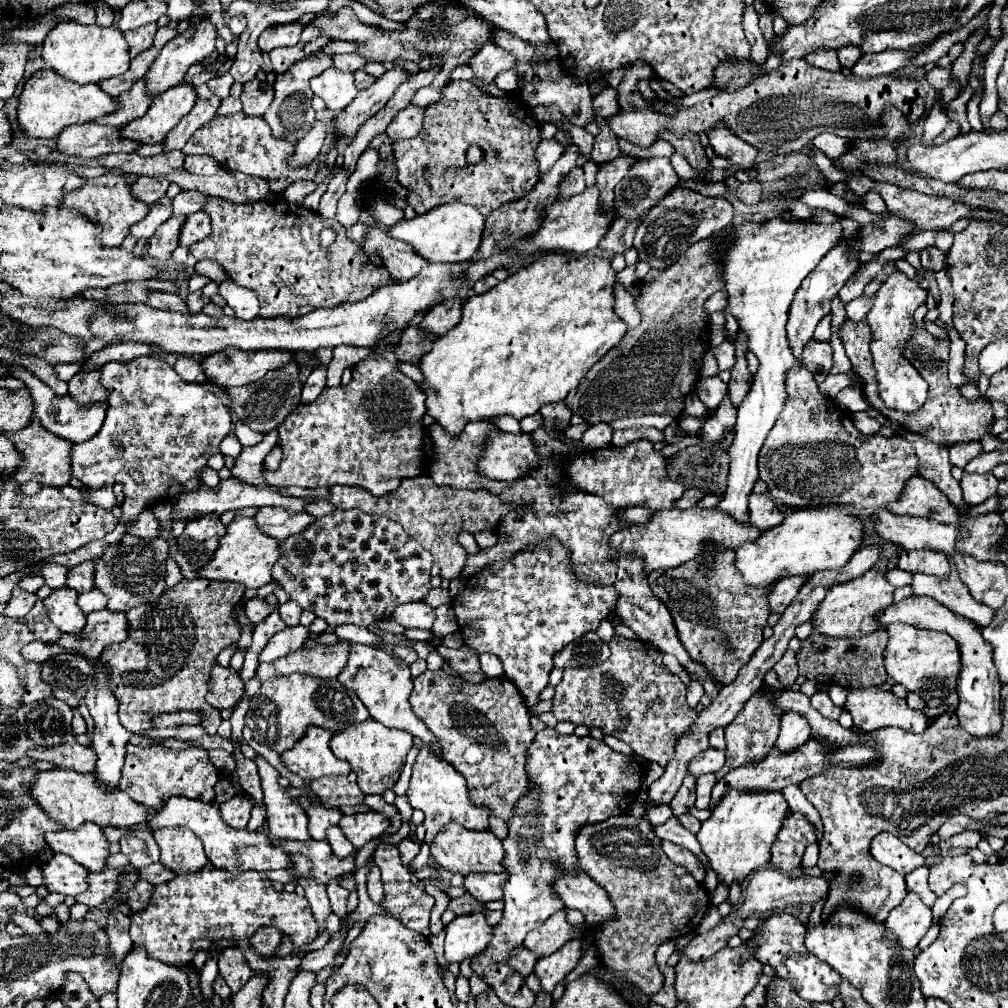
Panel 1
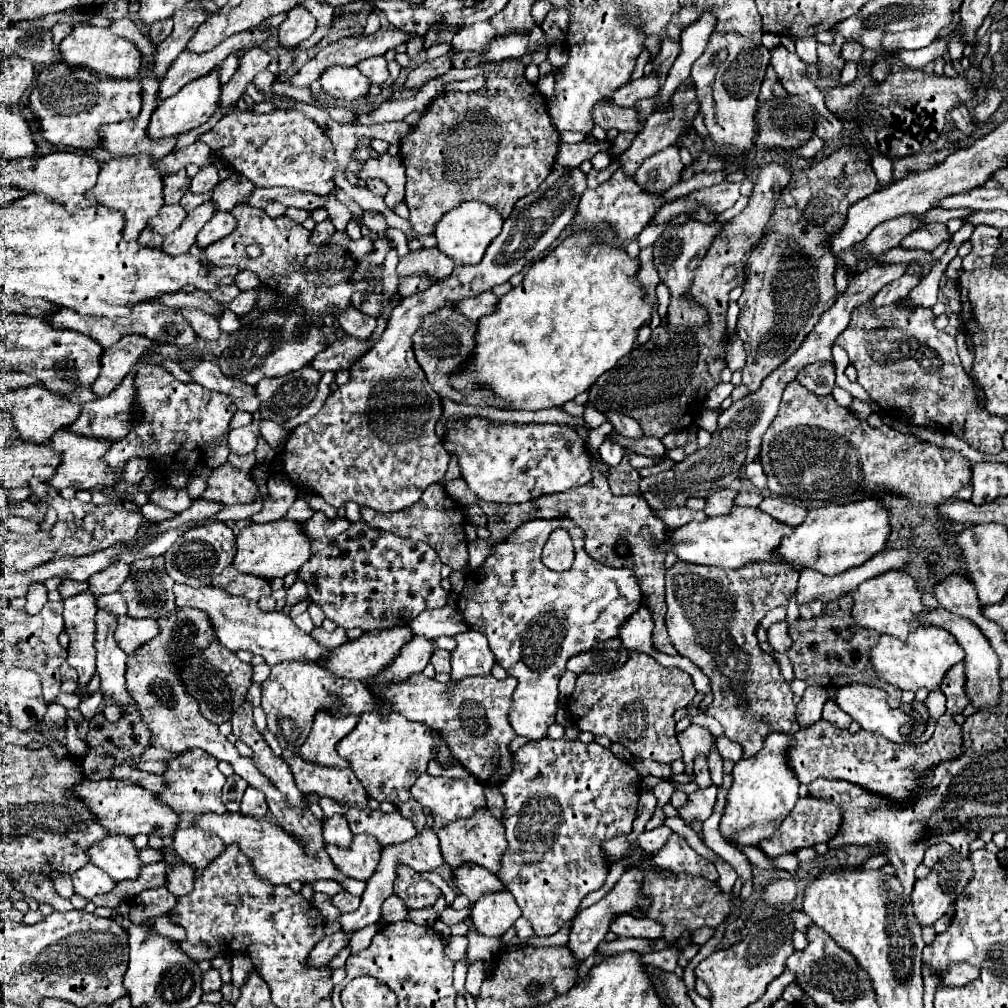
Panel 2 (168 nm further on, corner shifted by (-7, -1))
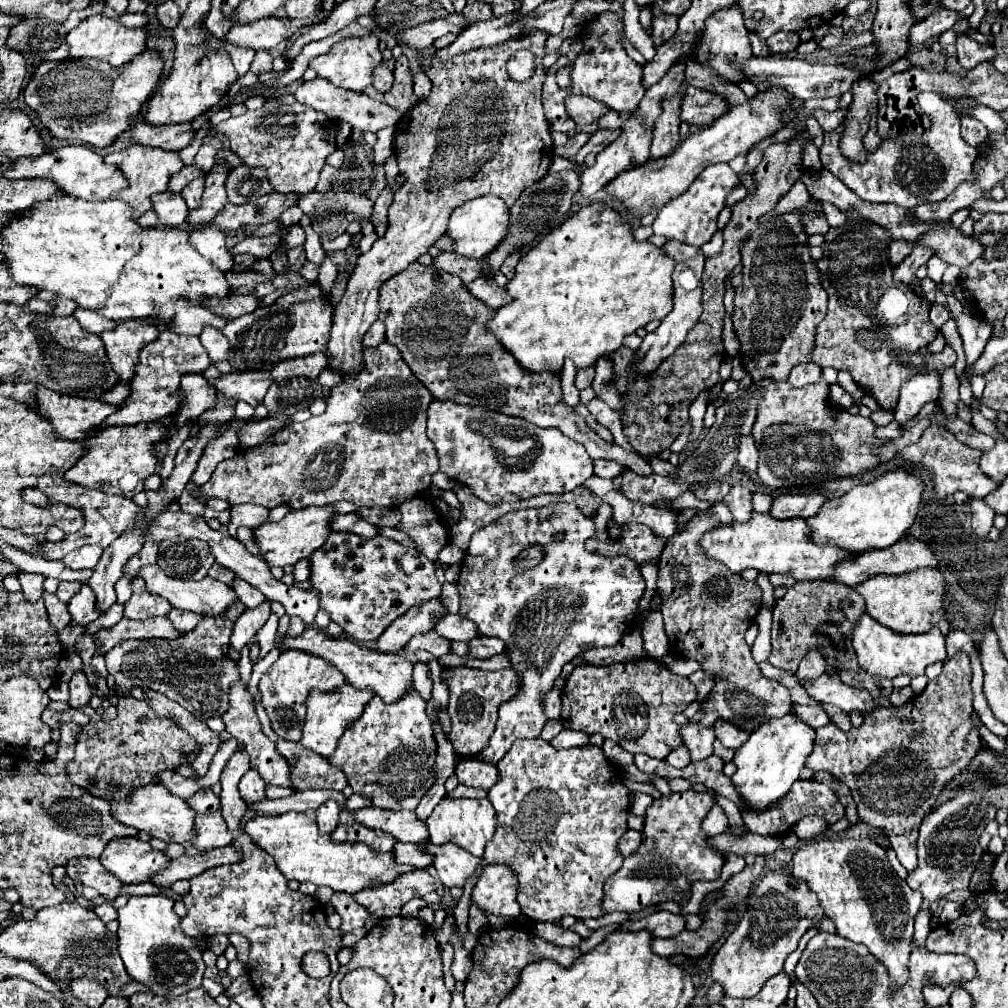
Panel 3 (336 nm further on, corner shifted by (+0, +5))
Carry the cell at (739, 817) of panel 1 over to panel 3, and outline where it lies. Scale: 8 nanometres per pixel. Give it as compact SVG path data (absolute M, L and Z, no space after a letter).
M789 713L781 719L765 721L757 731L751 733L747 743L737 749L733 759L737 773L731 777L731 781L749 809L763 811L791 789L805 767L805 759L813 751L813 735L815 729L811 729L797 713Z

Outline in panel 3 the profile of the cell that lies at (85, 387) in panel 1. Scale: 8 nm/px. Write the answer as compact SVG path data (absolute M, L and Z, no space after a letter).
M125 321L115 329L101 333L107 357L123 381L129 381L133 377L133 363L137 363L137 353L141 351L141 347L157 339L157 335L157 327L149 327L141 321Z

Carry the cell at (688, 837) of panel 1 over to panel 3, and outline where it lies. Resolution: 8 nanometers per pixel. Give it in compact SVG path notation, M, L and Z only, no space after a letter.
M627 831L619 841L617 841L617 849L621 851L621 857L627 857L631 853L635 853L639 849L643 841L643 833L641 831Z

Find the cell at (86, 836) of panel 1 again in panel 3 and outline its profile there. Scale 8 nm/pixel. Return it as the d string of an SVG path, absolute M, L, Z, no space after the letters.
M115 839L105 847L101 863L123 883L147 883L169 857L141 839Z

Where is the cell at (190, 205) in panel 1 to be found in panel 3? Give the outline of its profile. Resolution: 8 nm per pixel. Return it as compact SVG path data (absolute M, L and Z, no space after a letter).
M235 167L227 179L227 197L231 203L241 205L249 203L255 197L273 193L273 185L269 183L263 167Z

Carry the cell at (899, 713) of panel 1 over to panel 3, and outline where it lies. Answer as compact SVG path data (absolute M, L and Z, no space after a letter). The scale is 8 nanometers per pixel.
M823 673L819 679L813 679L813 681L799 681L799 685L815 701L837 705L845 713L857 709L857 711L863 711L865 715L869 715L875 709L873 697L867 691L863 691L859 687L849 687L841 679L827 675L827 673Z

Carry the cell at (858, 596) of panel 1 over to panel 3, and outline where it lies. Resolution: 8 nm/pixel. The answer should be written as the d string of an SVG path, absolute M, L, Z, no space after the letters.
M917 569L905 575L877 575L855 587L865 603L867 613L877 619L881 625L897 633L927 633L931 627L939 625L941 633L947 635L951 629L949 619L945 617L945 595L947 581L939 569Z

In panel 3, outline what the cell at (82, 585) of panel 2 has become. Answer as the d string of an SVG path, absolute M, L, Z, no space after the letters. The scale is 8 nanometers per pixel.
M65 581L65 583L61 583L59 589L57 589L57 597L59 597L63 603L69 603L71 597L73 597L79 589L81 589L81 583L69 583L69 581Z

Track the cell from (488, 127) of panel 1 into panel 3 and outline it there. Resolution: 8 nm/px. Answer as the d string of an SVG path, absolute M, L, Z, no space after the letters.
M529 33L525 37L519 37L521 47L531 49L537 55L537 71L535 77L517 83L511 81L507 75L505 63L509 59L509 43L499 45L497 49L479 49L467 51L451 61L439 61L435 55L423 55L419 61L425 75L431 79L433 89L431 95L423 101L419 101L409 113L401 117L395 129L395 157L399 161L399 171L405 175L403 187L395 193L393 205L389 207L389 229L383 239L375 241L369 253L361 255L345 289L343 299L335 307L333 313L333 329L331 339L327 345L327 357L329 357L329 369L339 375L357 375L361 371L363 361L363 335L367 329L377 321L379 315L379 287L393 275L401 273L405 267L409 267L413 261L417 261L423 253L429 251L429 247L445 235L445 227L449 221L449 215L455 207L461 203L493 193L499 195L509 207L517 201L517 197L537 183L551 165L551 127L545 117L543 105L541 105L541 87L547 75L547 69L541 65L539 59L545 57L545 41L547 33Z

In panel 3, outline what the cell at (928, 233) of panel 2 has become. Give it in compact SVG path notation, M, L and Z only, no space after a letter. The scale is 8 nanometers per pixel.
M949 227L949 229L933 229L933 231L929 231L917 243L923 243L923 245L933 247L937 251L937 255L945 263L957 265L961 269L969 267L975 259L983 257L981 243L977 243L975 237L965 237L955 227Z

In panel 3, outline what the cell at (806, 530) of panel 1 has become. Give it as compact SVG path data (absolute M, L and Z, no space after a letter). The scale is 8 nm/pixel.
M893 469L877 477L867 485L857 485L843 497L827 501L821 511L807 519L811 527L811 539L815 543L835 543L851 553L863 553L873 549L885 549L897 539L903 539L915 523L925 483L919 475L907 469Z

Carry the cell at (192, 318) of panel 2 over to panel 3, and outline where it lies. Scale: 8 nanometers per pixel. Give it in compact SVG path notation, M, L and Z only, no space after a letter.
M205 327L205 331L201 333L199 339L201 339L203 347L207 349L209 359L211 359L213 363L217 363L217 361L227 361L231 347L229 347L229 341L225 339L225 335L223 335L221 331L217 331L215 327Z

